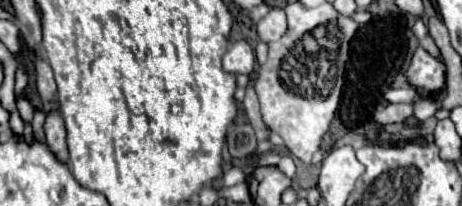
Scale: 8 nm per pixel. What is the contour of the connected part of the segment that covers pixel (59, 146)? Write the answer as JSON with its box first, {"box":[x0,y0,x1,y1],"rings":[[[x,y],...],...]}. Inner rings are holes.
{"box":[44,110,68,162],"rings":[[[58,110],[46,112],[46,122],[44,122],[44,134],[50,150],[58,156],[58,160],[68,162],[68,146],[66,146],[66,128],[62,114]]]}

